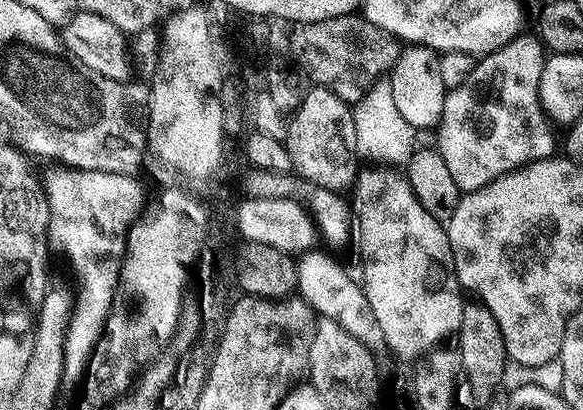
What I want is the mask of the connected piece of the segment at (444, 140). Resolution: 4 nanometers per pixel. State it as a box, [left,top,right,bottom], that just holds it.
[437,33,556,192]

